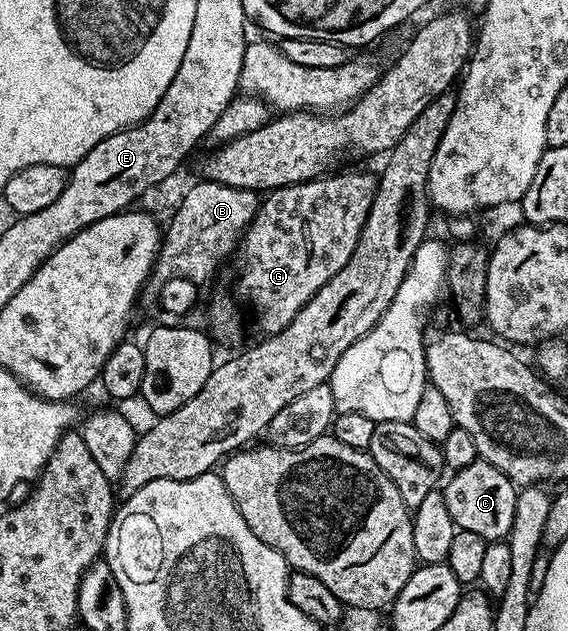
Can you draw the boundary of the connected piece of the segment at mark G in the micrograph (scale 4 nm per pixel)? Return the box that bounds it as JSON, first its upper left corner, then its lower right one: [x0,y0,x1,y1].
[235,171,377,336]

